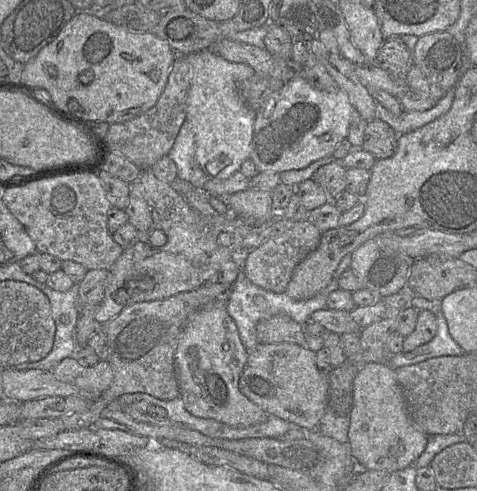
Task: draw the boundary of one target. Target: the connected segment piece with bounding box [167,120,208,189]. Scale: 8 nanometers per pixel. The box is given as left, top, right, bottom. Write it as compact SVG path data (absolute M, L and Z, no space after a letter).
M185 120L167 155L176 164L179 179L191 183L195 188L203 189L208 178L195 160L194 144L194 133L190 123Z

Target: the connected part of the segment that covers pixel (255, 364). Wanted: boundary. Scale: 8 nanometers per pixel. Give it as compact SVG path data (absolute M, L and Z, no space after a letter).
M287 342L259 343L248 352L248 360L239 379L239 390L268 415L284 419L311 433L317 431L320 420L328 409L327 376L317 367L316 353L305 346Z

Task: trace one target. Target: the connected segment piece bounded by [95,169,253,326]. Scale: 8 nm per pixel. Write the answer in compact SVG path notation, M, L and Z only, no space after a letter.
M150 169L142 170L138 181L144 188L144 197L150 209L152 225L146 232L138 233L136 241L123 250L108 270L104 298L95 314L95 321L99 326L113 319L132 304L166 299L180 292L196 289L206 282L216 282L216 276L226 262L233 260L242 269L245 253L249 251L244 249L244 238L253 227L236 215L230 213L204 218L169 183L156 178Z

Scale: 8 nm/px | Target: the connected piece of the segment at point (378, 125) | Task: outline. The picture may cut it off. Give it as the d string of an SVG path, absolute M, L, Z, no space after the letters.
M377 117L367 123L364 131L362 149L372 153L376 159L389 158L396 152L398 136L387 123Z

